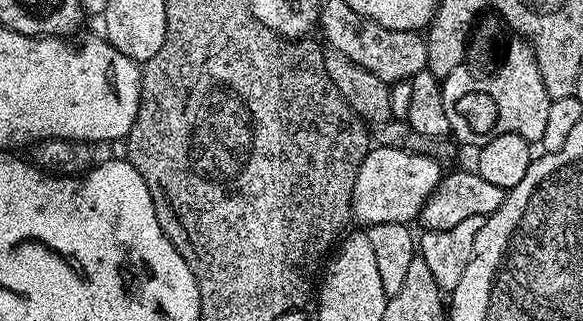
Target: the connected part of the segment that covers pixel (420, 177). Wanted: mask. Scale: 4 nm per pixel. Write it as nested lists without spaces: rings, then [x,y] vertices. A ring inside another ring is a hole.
[[[373,145],[358,168],[352,193],[352,218],[368,226],[382,222],[412,224],[442,177],[441,163],[428,154]]]

